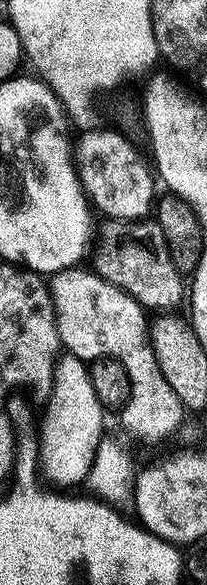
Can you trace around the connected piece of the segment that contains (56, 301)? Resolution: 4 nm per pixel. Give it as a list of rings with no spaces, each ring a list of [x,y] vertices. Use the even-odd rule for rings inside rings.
[[[60,271],[50,280],[49,296],[55,308],[55,334],[62,350],[68,355],[76,355],[86,360],[89,355],[97,355],[103,361],[103,351],[115,351],[115,319],[124,292],[114,282],[106,283],[85,271]],[[99,299],[107,307],[99,304]],[[64,347],[64,349],[63,349]]]

